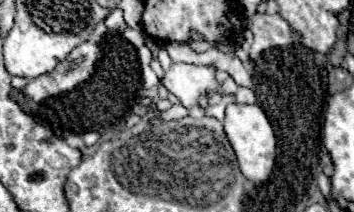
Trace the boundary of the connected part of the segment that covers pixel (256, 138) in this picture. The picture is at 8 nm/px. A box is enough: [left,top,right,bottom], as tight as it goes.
[224,103,276,183]

